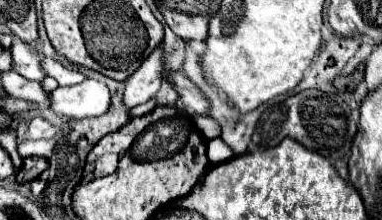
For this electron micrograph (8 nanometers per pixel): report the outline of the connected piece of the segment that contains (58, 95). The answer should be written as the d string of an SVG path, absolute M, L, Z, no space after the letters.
M84 80L74 86L56 88L52 92L52 110L60 116L86 118L100 116L110 108L110 90L104 82Z

